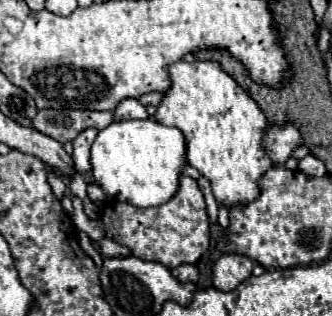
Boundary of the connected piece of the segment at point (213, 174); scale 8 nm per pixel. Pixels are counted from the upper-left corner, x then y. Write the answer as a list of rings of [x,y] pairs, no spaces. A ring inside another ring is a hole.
[[[179,60],[177,64],[167,66],[167,72],[169,72],[171,86],[163,92],[163,100],[157,104],[157,112],[155,112],[157,122],[165,126],[177,126],[185,134],[189,142],[187,162],[211,180],[213,194],[219,202],[223,202],[229,208],[229,206],[235,206],[237,202],[251,202],[253,198],[257,198],[257,178],[261,178],[261,174],[265,174],[265,170],[273,166],[273,162],[269,160],[269,156],[265,154],[261,146],[267,118],[257,106],[257,102],[221,68],[219,62]]]

